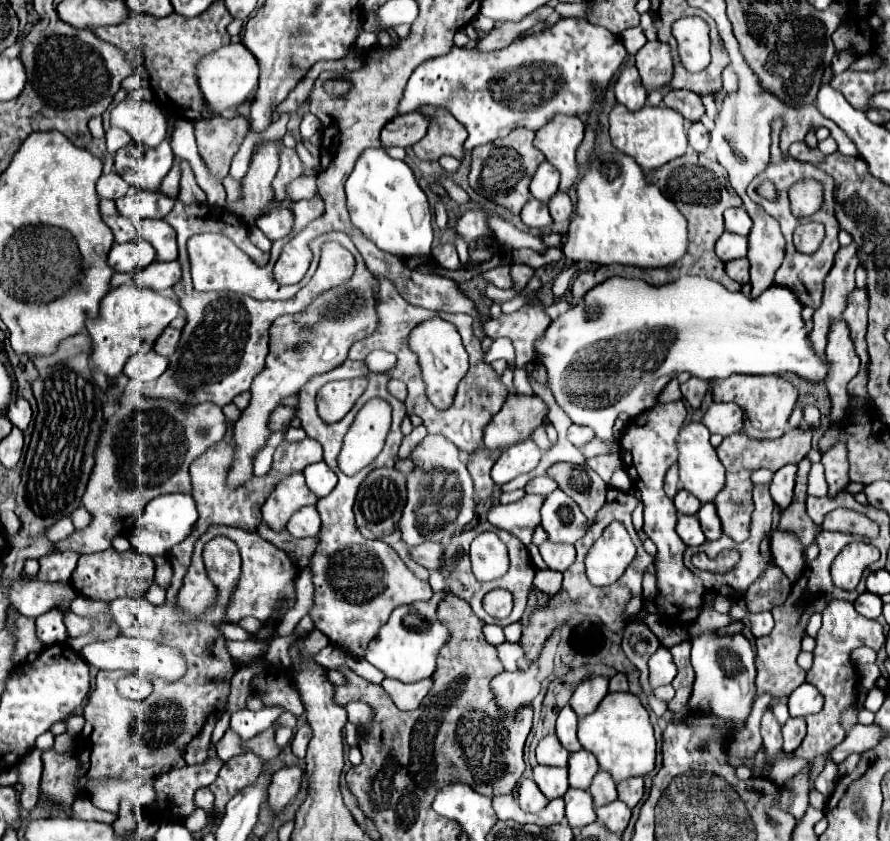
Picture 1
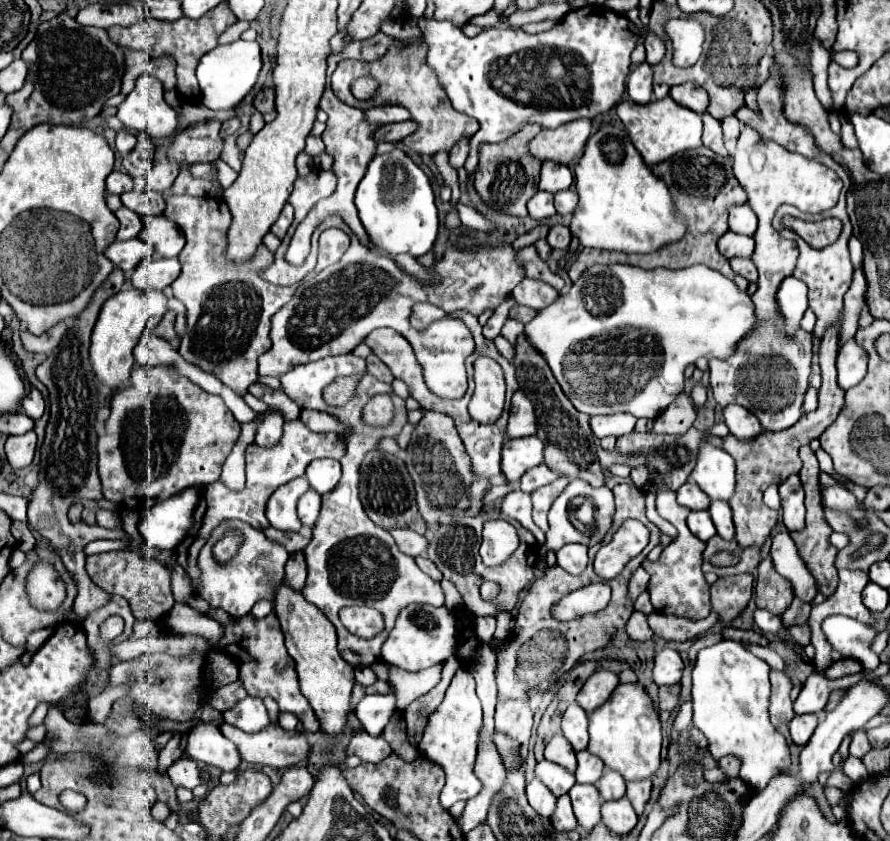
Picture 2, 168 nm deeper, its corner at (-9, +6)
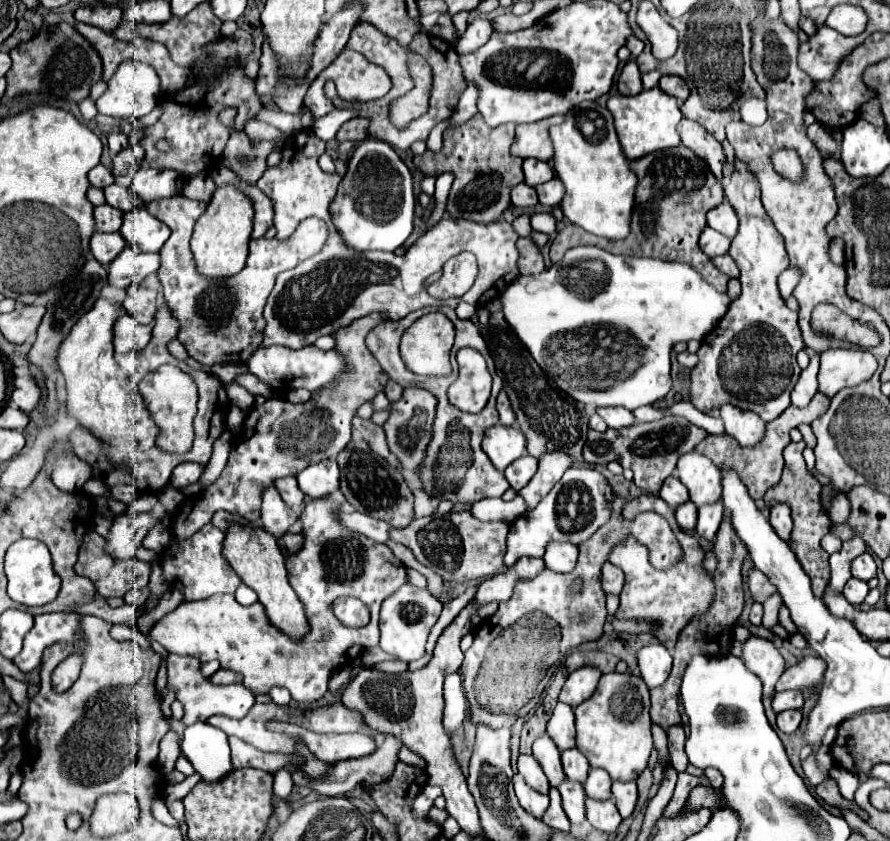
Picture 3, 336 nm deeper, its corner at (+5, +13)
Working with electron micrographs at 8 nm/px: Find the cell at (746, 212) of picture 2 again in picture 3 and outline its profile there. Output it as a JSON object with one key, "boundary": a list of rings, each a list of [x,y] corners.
{"boundary":[[[724,198],[721,206],[707,212],[707,226],[725,234],[727,238],[733,238],[737,234],[739,220],[737,220],[737,214],[735,214],[733,206],[726,198]]]}

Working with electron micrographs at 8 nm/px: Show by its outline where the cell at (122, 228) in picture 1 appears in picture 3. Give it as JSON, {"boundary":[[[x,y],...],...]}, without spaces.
{"boundary":[[[109,204],[97,206],[93,216],[95,216],[95,232],[119,232],[123,222],[123,212]]]}

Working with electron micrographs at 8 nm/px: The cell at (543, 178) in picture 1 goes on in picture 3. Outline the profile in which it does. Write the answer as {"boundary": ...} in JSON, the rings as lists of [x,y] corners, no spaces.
{"boundary":[[[525,158],[523,160],[523,172],[525,172],[525,182],[529,186],[549,182],[555,176],[551,166],[547,162],[543,162],[543,160],[537,160],[537,158]]]}

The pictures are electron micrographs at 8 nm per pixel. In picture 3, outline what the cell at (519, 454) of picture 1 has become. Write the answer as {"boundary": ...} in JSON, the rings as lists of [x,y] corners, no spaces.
{"boundary":[[[497,424],[485,432],[483,450],[497,470],[505,470],[513,460],[525,454],[525,436],[519,426]]]}

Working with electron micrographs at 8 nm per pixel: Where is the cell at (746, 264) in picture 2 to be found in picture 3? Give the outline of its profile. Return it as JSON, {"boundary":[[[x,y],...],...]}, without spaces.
{"boundary":[[[723,254],[723,256],[717,256],[713,258],[713,264],[717,266],[717,270],[721,270],[725,276],[729,278],[739,278],[739,268],[735,266],[733,258],[729,254]]]}

